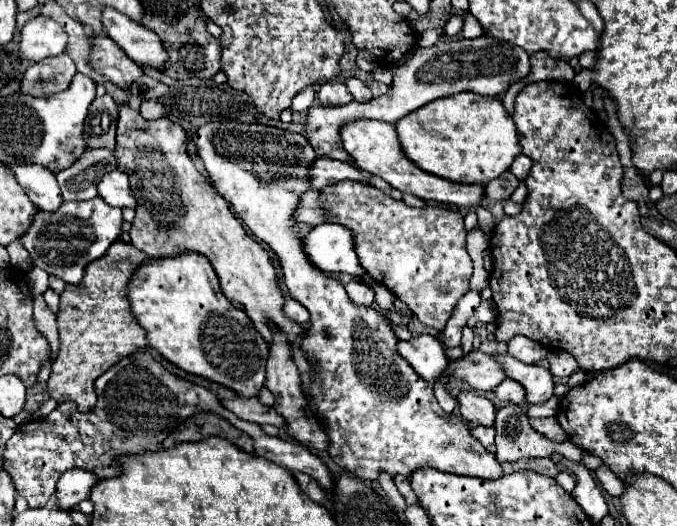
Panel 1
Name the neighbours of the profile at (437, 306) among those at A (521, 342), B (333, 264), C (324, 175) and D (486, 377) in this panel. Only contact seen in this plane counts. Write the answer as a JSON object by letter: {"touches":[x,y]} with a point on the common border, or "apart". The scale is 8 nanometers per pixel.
{"A":"apart","B":{"touches":[354,244]},"C":{"touches":[344,180]},"D":"apart"}

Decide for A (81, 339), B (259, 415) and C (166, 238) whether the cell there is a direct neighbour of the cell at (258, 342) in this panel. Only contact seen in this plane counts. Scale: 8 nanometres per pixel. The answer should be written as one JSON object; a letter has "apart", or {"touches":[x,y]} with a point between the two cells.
{"A":{"touches":[129,305]},"B":{"touches":[247,397]},"C":{"touches":[208,261]}}

